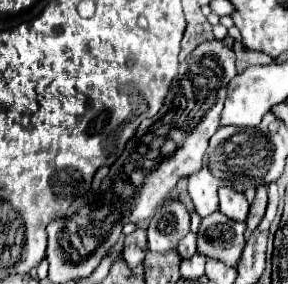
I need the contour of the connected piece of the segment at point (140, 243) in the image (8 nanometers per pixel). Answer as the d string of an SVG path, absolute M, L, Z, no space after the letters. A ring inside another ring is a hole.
M136 228L132 234L126 236L124 240L124 250L122 250L122 258L128 262L130 268L138 266L144 262L148 250L148 242L146 242L146 230L144 228Z

